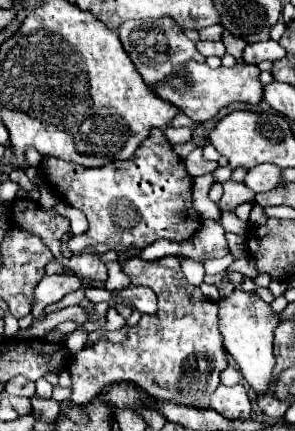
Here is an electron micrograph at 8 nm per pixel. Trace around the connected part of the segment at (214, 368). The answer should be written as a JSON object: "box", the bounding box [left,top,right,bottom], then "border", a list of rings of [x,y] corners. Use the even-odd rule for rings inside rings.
{"box":[71,257,229,407],"border":[[[161,257],[143,261],[129,259],[123,273],[131,277],[133,285],[147,285],[157,293],[159,309],[153,317],[143,315],[135,327],[127,329],[123,343],[95,341],[73,355],[71,373],[71,401],[77,405],[89,403],[105,385],[131,381],[153,397],[173,399],[191,407],[209,407],[209,399],[219,385],[219,375],[229,365],[223,347],[223,337],[217,325],[217,303],[209,301],[199,287],[189,285],[181,271],[181,257]]]}

